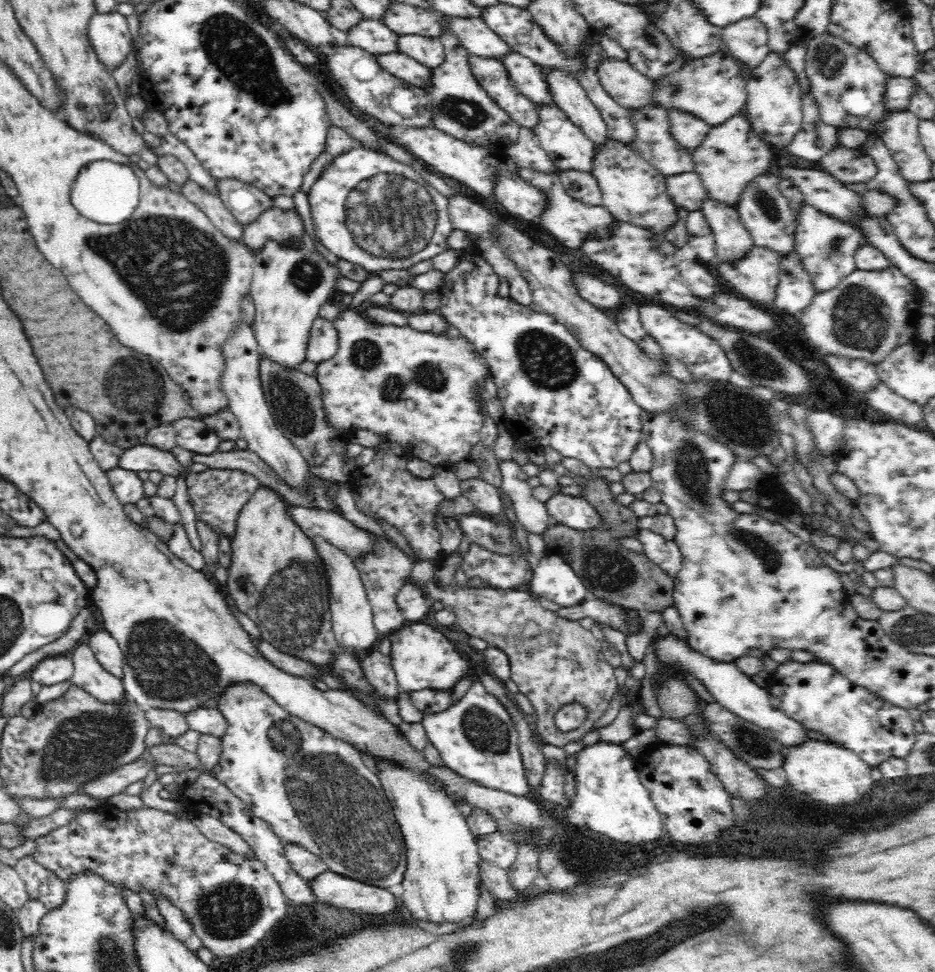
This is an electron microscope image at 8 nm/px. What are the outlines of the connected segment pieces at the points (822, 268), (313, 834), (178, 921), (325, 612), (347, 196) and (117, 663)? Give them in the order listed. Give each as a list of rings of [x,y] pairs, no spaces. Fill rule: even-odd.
[[[800,202],[800,206],[796,206],[795,218],[796,254],[812,276],[818,292],[832,288],[840,279],[857,269],[856,250],[868,244],[861,222],[829,216],[806,202]]]
[[[252,684],[237,685],[230,688],[224,695],[215,701],[214,705],[218,705],[227,721],[226,730],[221,734],[223,749],[217,763],[212,767],[211,775],[220,781],[230,795],[235,796],[249,812],[250,816],[261,820],[272,834],[284,844],[296,844],[298,848],[303,848],[315,858],[318,858],[325,864],[332,874],[350,878],[367,884],[368,886],[376,886],[378,888],[388,888],[389,890],[398,890],[404,878],[405,868],[407,867],[407,850],[405,847],[404,832],[401,831],[400,823],[393,814],[392,801],[388,799],[388,794],[384,791],[384,784],[380,781],[380,776],[372,773],[360,753],[349,744],[340,742],[337,738],[330,736],[327,732],[314,727],[309,723],[304,723],[300,719],[289,716],[286,711],[282,710],[274,700],[269,698]]]
[[[160,900],[157,904],[160,914],[165,919],[165,928],[169,932],[169,936],[174,941],[179,942],[186,950],[196,952],[202,946],[201,941],[194,934],[192,927],[181,918],[181,911],[174,906],[165,904],[163,900]]]
[[[260,483],[254,489],[237,519],[236,538],[231,541],[232,564],[227,569],[228,585],[224,591],[233,606],[256,623],[266,642],[286,654],[314,665],[330,665],[334,664],[341,654],[341,646],[333,633],[331,611],[328,607],[330,573],[316,545],[317,540],[309,537],[294,517],[292,508],[295,507],[290,499],[278,493],[274,485]]]
[[[358,146],[336,153],[322,168],[320,176],[312,182],[307,195],[314,234],[320,239],[320,243],[336,257],[360,265],[368,271],[405,269],[448,250],[444,245],[444,238],[452,225],[445,196],[411,166],[394,160],[385,152]]]
[[[100,628],[100,630],[94,630],[90,633],[87,645],[92,649],[96,659],[105,670],[112,672],[118,678],[122,678],[124,664],[122,650],[108,629]]]

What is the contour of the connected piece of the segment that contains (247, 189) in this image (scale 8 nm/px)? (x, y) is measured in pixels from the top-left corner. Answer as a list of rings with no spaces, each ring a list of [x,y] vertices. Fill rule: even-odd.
[[[220,179],[219,188],[225,208],[244,226],[255,222],[266,208],[272,207],[271,197],[250,184]]]

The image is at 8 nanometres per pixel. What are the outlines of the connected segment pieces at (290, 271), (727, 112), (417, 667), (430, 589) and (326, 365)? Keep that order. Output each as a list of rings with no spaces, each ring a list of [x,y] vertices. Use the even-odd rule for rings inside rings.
[[[269,241],[262,251],[255,252],[253,273],[249,284],[254,318],[252,318],[249,328],[252,329],[261,356],[265,360],[290,372],[298,371],[300,364],[308,361],[310,333],[315,321],[319,318],[320,306],[330,300],[336,278],[338,278],[338,270],[326,262],[323,257],[311,253],[306,248],[280,247]]]
[[[722,47],[706,58],[692,57],[680,72],[674,72],[664,80],[656,81],[658,105],[674,105],[680,109],[688,109],[713,126],[740,115],[747,102],[747,82],[736,59],[722,50],[725,49]]]
[[[424,622],[407,623],[387,637],[391,642],[390,661],[401,690],[424,690],[452,694],[454,686],[462,680],[475,680],[470,660],[442,633]]]
[[[410,573],[401,578],[401,584],[415,588],[428,600],[442,602],[446,609],[450,609],[456,615],[457,623],[468,635],[485,639],[488,644],[504,650],[510,656],[511,680],[516,683],[519,692],[527,696],[534,706],[539,719],[536,723],[538,734],[546,744],[564,746],[570,741],[582,738],[610,708],[610,702],[620,687],[614,677],[614,668],[608,664],[600,650],[600,641],[590,630],[581,627],[578,621],[562,620],[550,610],[541,607],[536,601],[536,596],[527,588],[499,590],[498,588],[463,587],[456,582],[442,583],[434,577],[426,582],[418,582]],[[574,703],[585,710],[586,716],[575,729],[563,731],[555,722],[557,712],[564,706]]]
[[[341,308],[340,314],[333,324],[338,330],[340,348],[334,358],[318,363],[317,377],[322,389],[324,389],[322,399],[324,399],[324,407],[326,407],[326,412],[328,412],[328,422],[332,421],[338,427],[346,429],[346,433],[350,436],[352,436],[353,428],[357,426],[372,429],[375,433],[384,433],[388,440],[400,441],[404,450],[422,458],[424,461],[428,461],[435,467],[440,464],[456,465],[456,462],[469,459],[470,449],[479,439],[484,420],[489,417],[488,411],[486,411],[486,402],[489,397],[486,392],[486,384],[490,380],[491,372],[490,365],[488,365],[482,353],[474,347],[474,343],[466,335],[462,335],[462,333],[452,335],[452,333],[448,332],[440,332],[439,334],[436,332],[422,332],[412,329],[408,325],[382,324],[368,320],[354,311],[344,310],[344,308]]]

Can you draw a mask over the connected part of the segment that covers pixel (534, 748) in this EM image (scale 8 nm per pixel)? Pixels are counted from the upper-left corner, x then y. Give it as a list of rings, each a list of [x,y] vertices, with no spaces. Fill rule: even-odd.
[[[512,705],[512,713],[517,718],[516,726],[519,726],[519,749],[524,759],[527,779],[533,788],[540,790],[549,760],[544,755],[542,743],[538,742],[536,736],[528,729],[523,713],[516,705]]]

